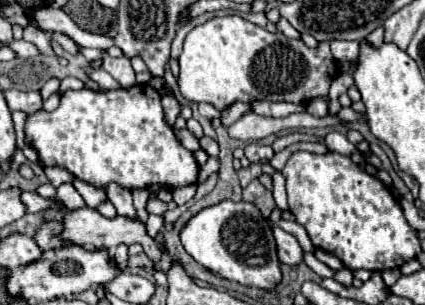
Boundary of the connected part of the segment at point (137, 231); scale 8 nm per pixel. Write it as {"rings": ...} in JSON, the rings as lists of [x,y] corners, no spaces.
{"rings":[[[83,208],[83,210],[73,210],[67,218],[63,218],[65,230],[63,238],[71,240],[73,244],[83,244],[85,248],[115,248],[119,244],[141,244],[145,254],[151,260],[159,260],[159,250],[155,240],[147,234],[147,226],[139,218],[127,218],[127,216],[115,216],[115,218],[105,218],[101,216],[95,208]]]}

